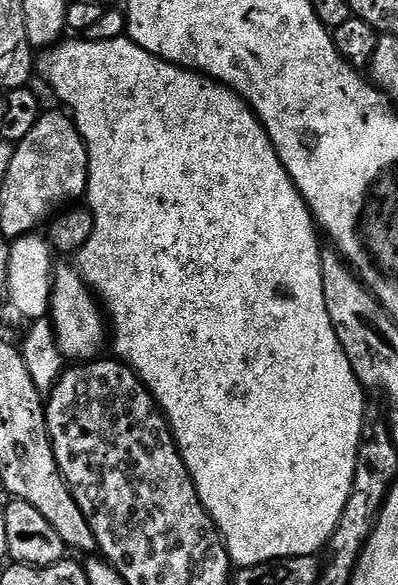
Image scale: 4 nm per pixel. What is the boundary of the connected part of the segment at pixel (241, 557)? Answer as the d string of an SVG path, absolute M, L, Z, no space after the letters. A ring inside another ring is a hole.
M129 36L117 37L111 41L88 41L85 39L74 39L67 45L62 45L59 49L54 49L51 53L41 54L40 61L50 65L50 81L54 84L54 93L67 105L69 116L74 118L80 135L86 144L88 159L90 160L90 174L86 184L85 200L88 202L90 214L94 217L94 230L92 235L84 243L84 247L76 254L77 272L83 281L90 286L91 290L100 298L105 312L108 314L109 324L112 326L112 349L113 356L117 360L125 361L130 368L142 378L144 384L150 388L150 394L158 402L158 408L166 414L166 420L170 423L170 430L174 432L174 442L178 445L182 453L184 463L194 480L194 486L198 492L198 498L202 505L210 513L211 519L216 523L218 532L222 535L222 540L226 542L226 550L230 552L231 562L238 567L252 567L260 563L275 561L281 557L299 557L300 555L314 555L327 548L330 537L336 531L340 523L340 515L344 503L348 503L348 495L352 491L354 482L354 472L356 471L356 455L362 442L362 424L366 421L368 406L366 406L367 390L362 388L362 384L356 379L352 367L348 363L348 355L340 347L340 339L336 339L336 331L332 327L332 319L328 319L328 307L324 299L324 283L322 282L322 254L323 250L318 249L319 230L316 228L314 216L310 214L310 209L306 201L300 195L300 191L292 183L284 163L278 157L274 149L274 144L270 142L270 137L266 133L266 128L259 121L257 113L230 88L229 85L222 85L212 77L207 77L193 69L181 69L171 61L165 61L163 57L152 55L144 51Z

